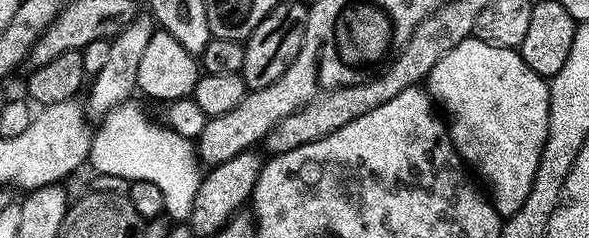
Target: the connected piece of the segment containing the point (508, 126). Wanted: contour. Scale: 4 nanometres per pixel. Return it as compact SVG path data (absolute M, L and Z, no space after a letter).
M471 36L456 44L452 52L434 65L428 79L428 93L441 109L442 106L446 109L450 139L454 141L463 163L490 185L488 197L497 214L507 219L520 212L520 204L524 204L530 195L536 168L540 168L540 156L548 136L550 87L547 79L532 72L518 50L492 48L492 44L484 44Z

